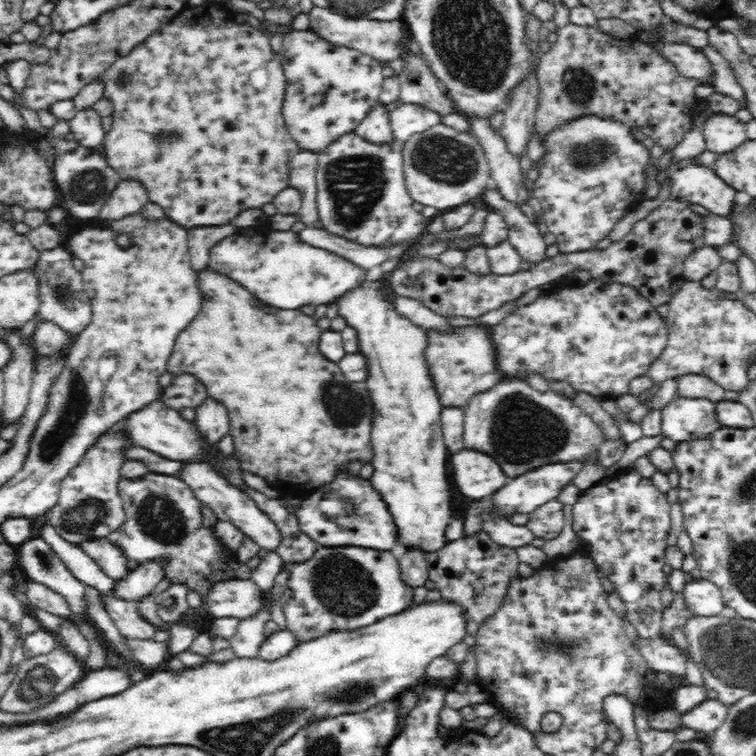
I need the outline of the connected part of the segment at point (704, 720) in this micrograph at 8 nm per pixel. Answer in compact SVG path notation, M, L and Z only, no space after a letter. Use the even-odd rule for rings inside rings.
M714 698L706 700L681 716L682 726L709 735L724 722L728 705Z

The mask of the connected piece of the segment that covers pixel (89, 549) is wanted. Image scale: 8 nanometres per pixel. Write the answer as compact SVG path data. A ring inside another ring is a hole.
M91 536L75 542L85 554L88 554L110 578L118 578L126 571L127 562L119 549L116 549L107 536Z

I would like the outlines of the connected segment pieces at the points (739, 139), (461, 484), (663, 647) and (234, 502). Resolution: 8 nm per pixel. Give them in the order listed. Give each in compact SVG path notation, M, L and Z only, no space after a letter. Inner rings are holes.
M715 113L712 118L708 118L703 131L707 150L719 154L738 148L748 139L745 123L735 115L724 113Z
M460 448L450 454L454 482L471 499L493 495L511 479L487 451Z
M661 637L652 641L640 638L639 653L643 656L646 666L655 673L667 673L677 679L685 676L685 654L672 642Z
M188 463L180 475L180 478L195 490L197 498L200 498L203 504L210 505L214 509L216 516L236 524L258 546L268 550L268 553L277 553L278 546L282 544L282 538L284 538L280 527L272 521L272 517L268 513L260 509L246 494L229 486L212 467L204 465L204 463Z

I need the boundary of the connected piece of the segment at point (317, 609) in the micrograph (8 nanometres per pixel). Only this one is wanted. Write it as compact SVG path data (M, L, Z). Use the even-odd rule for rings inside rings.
M319 545L308 560L291 564L290 568L288 586L280 594L281 607L285 614L285 626L294 632L299 642L319 637L328 631L366 626L412 606L414 588L406 586L401 579L399 553L396 551L363 546Z

